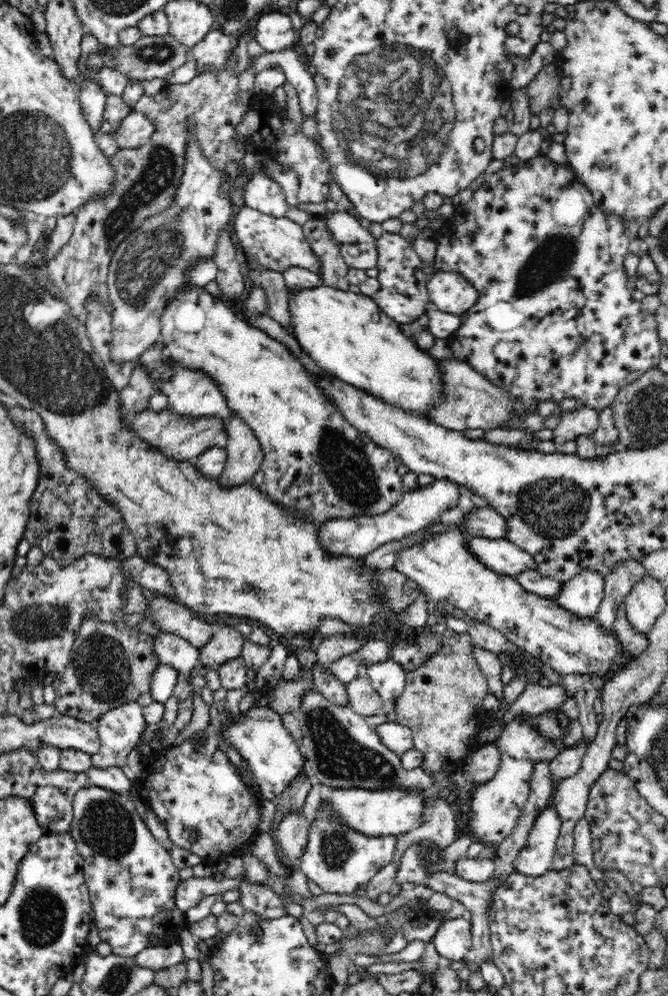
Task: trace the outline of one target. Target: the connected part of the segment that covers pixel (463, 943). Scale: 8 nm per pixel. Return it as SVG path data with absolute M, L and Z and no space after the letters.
M454 918L442 923L436 930L434 946L440 957L451 962L461 962L471 955L471 922L464 918Z

